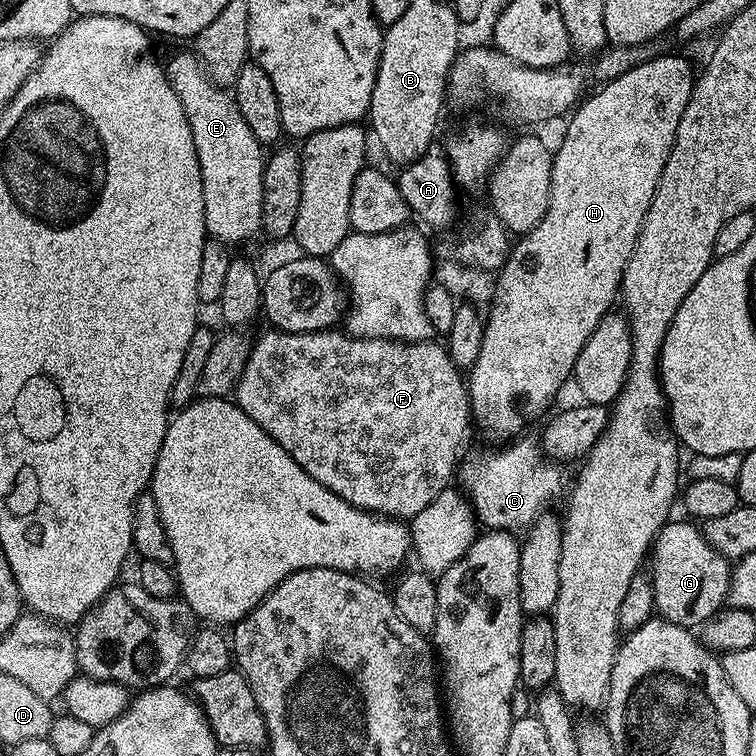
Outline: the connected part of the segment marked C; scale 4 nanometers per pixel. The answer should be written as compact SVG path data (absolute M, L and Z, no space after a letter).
M513 439L505 443L508 444L505 448L500 448L497 452L488 452L485 456L479 456L476 452L468 456L467 453L459 461L459 487L476 512L477 521L485 529L513 534L523 533L536 523L539 516L549 511L548 503L555 496L565 495L566 484L564 488L564 480L560 477L561 465L548 459L540 451L540 445L535 439L524 439Z

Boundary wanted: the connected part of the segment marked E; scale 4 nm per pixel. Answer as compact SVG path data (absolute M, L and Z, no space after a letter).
M191 51L188 52L176 52L166 60L168 82L174 94L178 94L178 102L182 102L182 110L186 110L190 134L194 134L194 150L198 154L198 166L202 174L205 233L211 239L222 240L229 246L235 246L239 240L248 240L255 232L261 231L262 178L266 152L258 138L254 138L250 126L246 126L246 118L242 118L242 110L238 110L233 93L215 84L199 59Z

